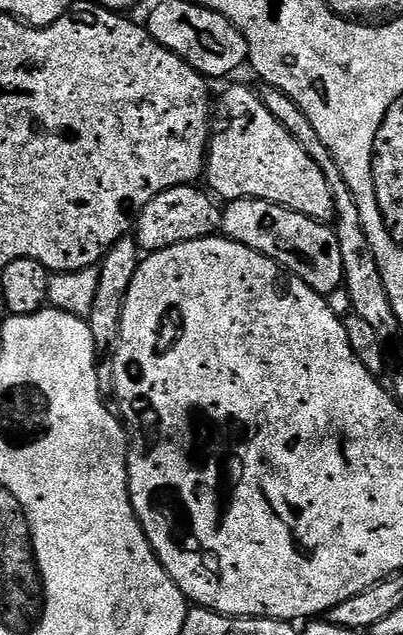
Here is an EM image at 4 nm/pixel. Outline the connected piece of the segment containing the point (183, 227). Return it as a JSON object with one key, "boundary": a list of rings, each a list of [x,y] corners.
{"boundary":[[[196,185],[171,187],[158,193],[150,205],[138,212],[134,219],[134,238],[141,252],[161,251],[170,245],[215,236],[220,231],[222,211],[219,206],[216,208],[217,200],[207,190],[198,188]]]}

